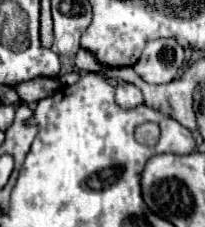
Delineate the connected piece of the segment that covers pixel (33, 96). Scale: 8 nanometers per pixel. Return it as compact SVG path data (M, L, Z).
M32 79L32 83L20 83L20 87L16 87L16 93L20 95L22 103L30 105L52 95L52 91L56 91L58 87L60 83L54 79Z

